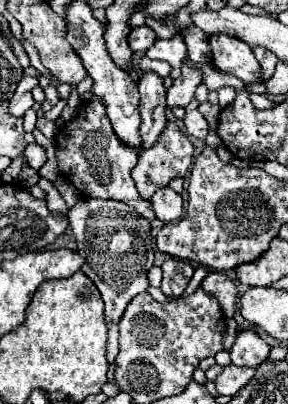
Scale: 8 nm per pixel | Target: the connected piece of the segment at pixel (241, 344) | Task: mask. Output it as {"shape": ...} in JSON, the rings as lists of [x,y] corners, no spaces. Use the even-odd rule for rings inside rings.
{"shape":[[[243,329],[231,347],[231,361],[239,367],[259,367],[267,355],[269,345],[251,329]]]}

